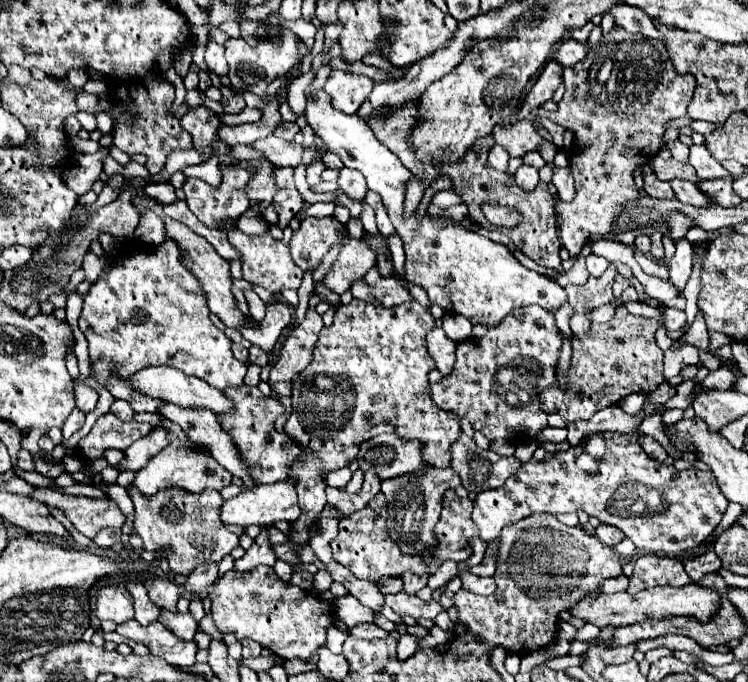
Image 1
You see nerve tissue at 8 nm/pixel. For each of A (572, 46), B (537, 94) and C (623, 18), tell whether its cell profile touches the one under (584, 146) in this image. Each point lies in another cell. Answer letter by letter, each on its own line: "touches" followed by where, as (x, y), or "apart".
A: touches (579, 61)
B: touches (562, 74)
C: touches (640, 34)

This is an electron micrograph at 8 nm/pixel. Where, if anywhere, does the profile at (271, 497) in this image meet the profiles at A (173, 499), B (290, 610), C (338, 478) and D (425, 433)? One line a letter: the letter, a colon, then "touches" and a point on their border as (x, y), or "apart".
A: touches (219, 514)
B: apart
C: apart
D: touches (297, 499)

